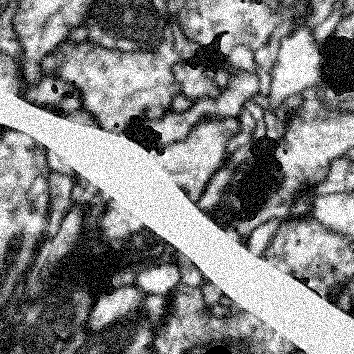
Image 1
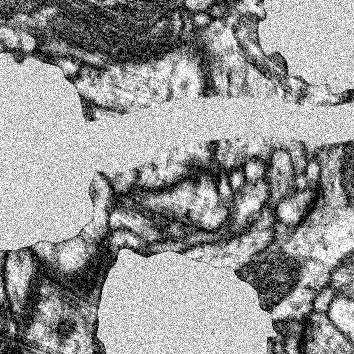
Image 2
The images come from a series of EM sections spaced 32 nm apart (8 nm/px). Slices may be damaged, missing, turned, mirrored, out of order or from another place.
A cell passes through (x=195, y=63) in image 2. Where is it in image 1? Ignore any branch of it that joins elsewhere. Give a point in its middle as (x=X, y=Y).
(x=122, y=87)

